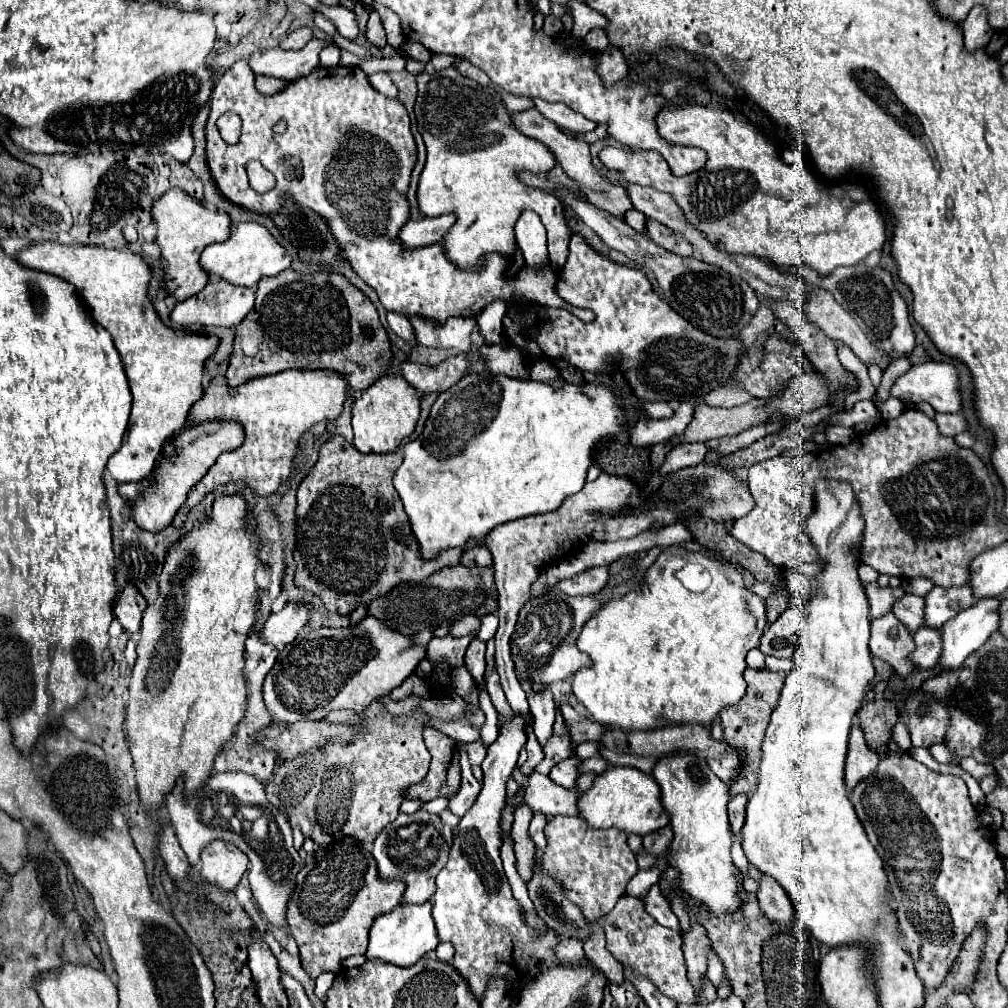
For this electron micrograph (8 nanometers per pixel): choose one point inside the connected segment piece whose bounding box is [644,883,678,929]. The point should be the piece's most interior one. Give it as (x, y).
(656, 905)

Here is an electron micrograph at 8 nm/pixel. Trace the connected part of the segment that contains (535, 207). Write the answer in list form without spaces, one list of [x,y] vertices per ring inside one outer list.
[[[446,67],[440,71],[422,71],[416,75],[418,83],[418,99],[414,105],[418,131],[426,143],[428,159],[424,171],[420,175],[418,185],[418,201],[420,211],[424,217],[438,217],[444,213],[456,213],[458,219],[452,229],[444,237],[446,255],[464,269],[480,269],[482,255],[486,253],[500,253],[500,255],[514,255],[517,249],[514,225],[525,209],[536,211],[539,214],[546,231],[548,231],[548,245],[550,245],[550,263],[554,271],[560,271],[568,257],[568,241],[570,241],[570,227],[564,219],[564,207],[556,195],[544,193],[540,189],[532,189],[524,185],[518,177],[520,171],[530,171],[542,175],[554,167],[556,163],[554,153],[540,141],[520,133],[510,119],[506,105],[502,103],[500,93],[494,87],[484,87],[468,77],[462,77],[454,67]]]

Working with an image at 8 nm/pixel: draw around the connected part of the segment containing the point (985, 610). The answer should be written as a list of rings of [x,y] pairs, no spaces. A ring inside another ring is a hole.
[[[984,597],[984,601],[976,601],[972,607],[964,609],[942,625],[942,657],[940,663],[944,669],[956,669],[964,663],[964,659],[980,649],[988,637],[998,629],[1000,599]]]

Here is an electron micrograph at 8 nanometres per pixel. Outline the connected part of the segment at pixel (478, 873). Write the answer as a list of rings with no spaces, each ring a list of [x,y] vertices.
[[[514,713],[508,725],[500,725],[498,739],[488,747],[488,755],[482,761],[484,781],[482,791],[472,809],[462,817],[454,829],[454,845],[450,857],[436,877],[436,893],[432,897],[432,915],[436,921],[440,941],[454,945],[456,955],[452,967],[468,981],[470,991],[482,1001],[490,975],[506,977],[514,991],[520,991],[534,981],[546,965],[560,963],[554,955],[556,933],[548,929],[544,935],[536,935],[534,929],[524,925],[518,901],[512,897],[512,889],[502,869],[500,859],[500,811],[506,803],[506,779],[516,767],[520,749],[526,743],[526,727],[532,717]]]

